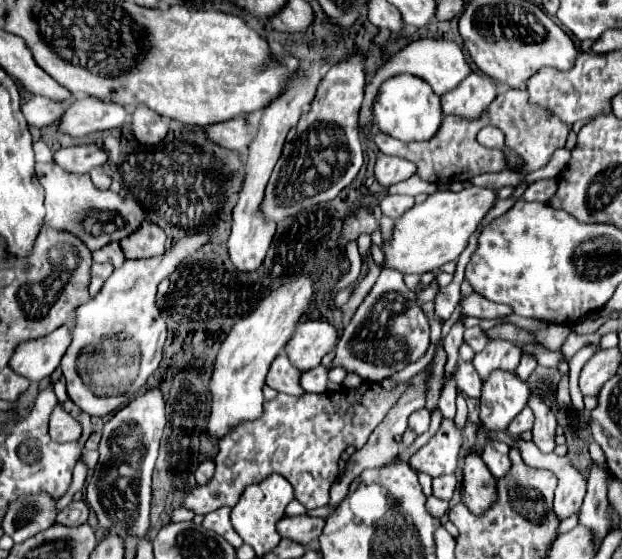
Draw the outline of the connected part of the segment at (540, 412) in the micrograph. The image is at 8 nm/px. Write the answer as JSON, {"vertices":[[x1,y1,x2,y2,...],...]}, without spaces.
{"vertices":[[531,394,527,406,535,414,535,426,533,426,533,442,535,442,535,446,545,454,553,452,557,422,555,422,555,416,553,416,551,408,547,408,541,394]]}

